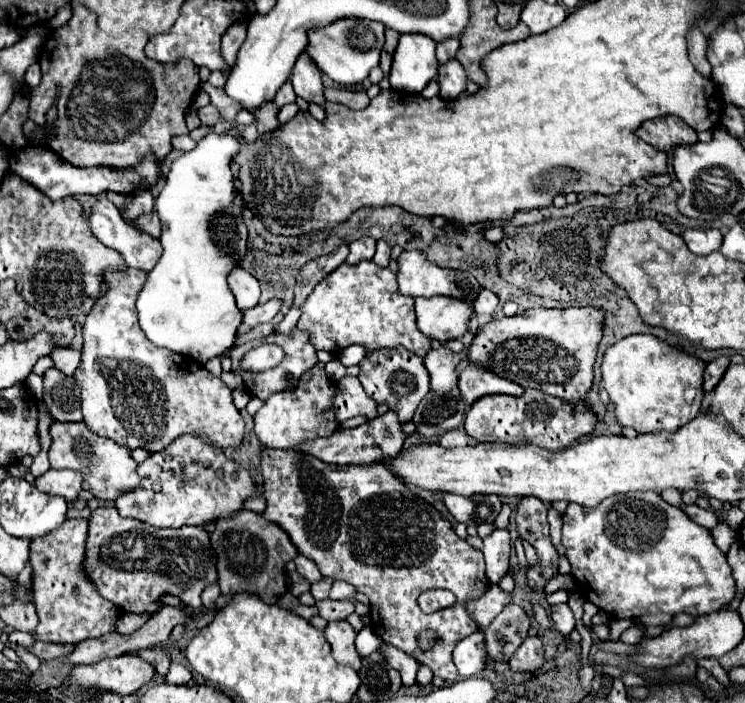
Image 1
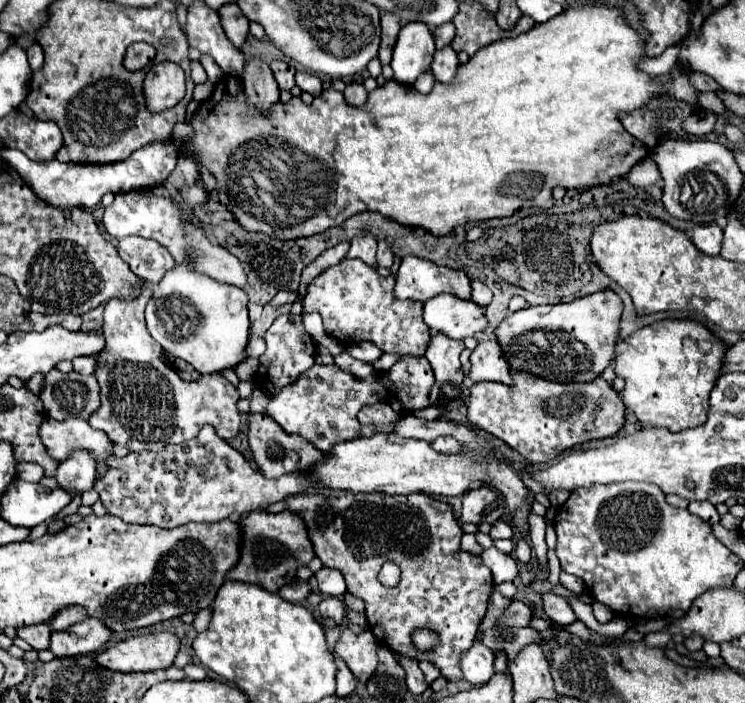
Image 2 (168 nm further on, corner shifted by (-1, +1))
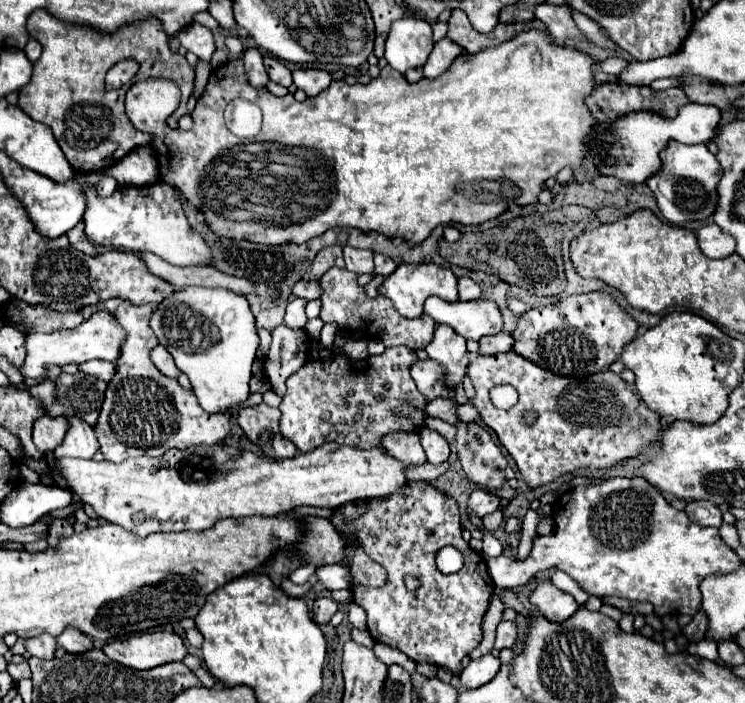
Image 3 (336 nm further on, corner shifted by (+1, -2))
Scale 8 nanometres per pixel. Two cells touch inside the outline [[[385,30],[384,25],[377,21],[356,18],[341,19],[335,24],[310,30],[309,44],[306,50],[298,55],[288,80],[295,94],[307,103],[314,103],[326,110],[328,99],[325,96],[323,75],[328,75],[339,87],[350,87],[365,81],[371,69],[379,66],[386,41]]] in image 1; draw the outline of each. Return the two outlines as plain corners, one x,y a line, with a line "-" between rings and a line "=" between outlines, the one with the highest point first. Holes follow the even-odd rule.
341,19
335,24
310,30
306,50
321,72
328,75
337,86
350,87
365,81
371,69
379,66
386,41
385,30
383,24
369,19
=
304,50
298,55
291,76
288,81
292,84
295,94
307,103
314,103
326,110
328,99
325,96
326,88
323,86
323,75
317,63

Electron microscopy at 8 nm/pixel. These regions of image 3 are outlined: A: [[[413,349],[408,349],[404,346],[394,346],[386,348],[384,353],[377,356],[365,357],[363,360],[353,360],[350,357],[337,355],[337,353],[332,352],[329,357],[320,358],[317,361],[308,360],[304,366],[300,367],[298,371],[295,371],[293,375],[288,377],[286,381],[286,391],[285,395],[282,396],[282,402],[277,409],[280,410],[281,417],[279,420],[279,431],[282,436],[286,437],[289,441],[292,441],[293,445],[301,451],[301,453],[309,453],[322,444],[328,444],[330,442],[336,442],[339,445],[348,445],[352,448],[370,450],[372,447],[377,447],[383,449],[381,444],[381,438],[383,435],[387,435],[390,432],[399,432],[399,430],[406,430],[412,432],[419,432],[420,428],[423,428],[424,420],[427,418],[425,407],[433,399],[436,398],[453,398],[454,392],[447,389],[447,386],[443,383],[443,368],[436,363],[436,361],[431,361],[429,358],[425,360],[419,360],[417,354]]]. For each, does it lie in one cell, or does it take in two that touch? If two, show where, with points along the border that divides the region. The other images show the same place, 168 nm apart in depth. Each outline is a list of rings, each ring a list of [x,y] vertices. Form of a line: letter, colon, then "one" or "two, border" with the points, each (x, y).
A: two, border (418, 360), (410, 366), (408, 371), (413, 383), (428, 402)

